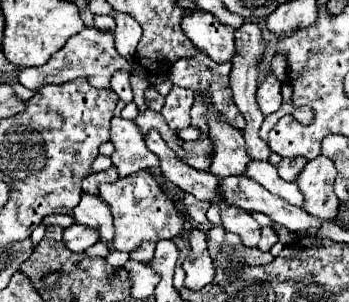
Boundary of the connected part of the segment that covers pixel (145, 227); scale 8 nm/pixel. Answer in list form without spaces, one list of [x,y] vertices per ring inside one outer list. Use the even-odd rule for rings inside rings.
[[[141,171],[129,177],[119,179],[117,183],[105,183],[99,187],[99,197],[111,207],[111,213],[115,217],[115,237],[113,247],[117,251],[133,251],[143,241],[161,241],[161,239],[173,239],[183,231],[183,219],[177,215],[177,211],[171,207],[171,199],[161,191],[157,181],[151,173]]]

